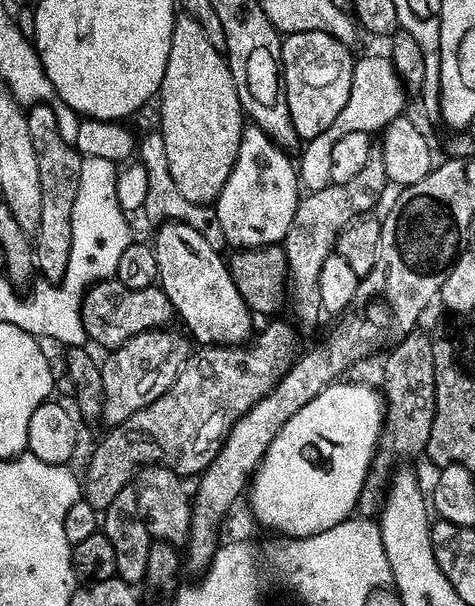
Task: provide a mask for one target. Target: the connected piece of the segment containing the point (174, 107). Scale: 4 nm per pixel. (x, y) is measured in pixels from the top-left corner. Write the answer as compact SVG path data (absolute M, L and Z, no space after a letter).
M187 14L174 26L159 104L158 132L164 138L170 174L174 174L178 191L189 202L215 205L236 165L246 117L225 53L214 48L206 31Z

